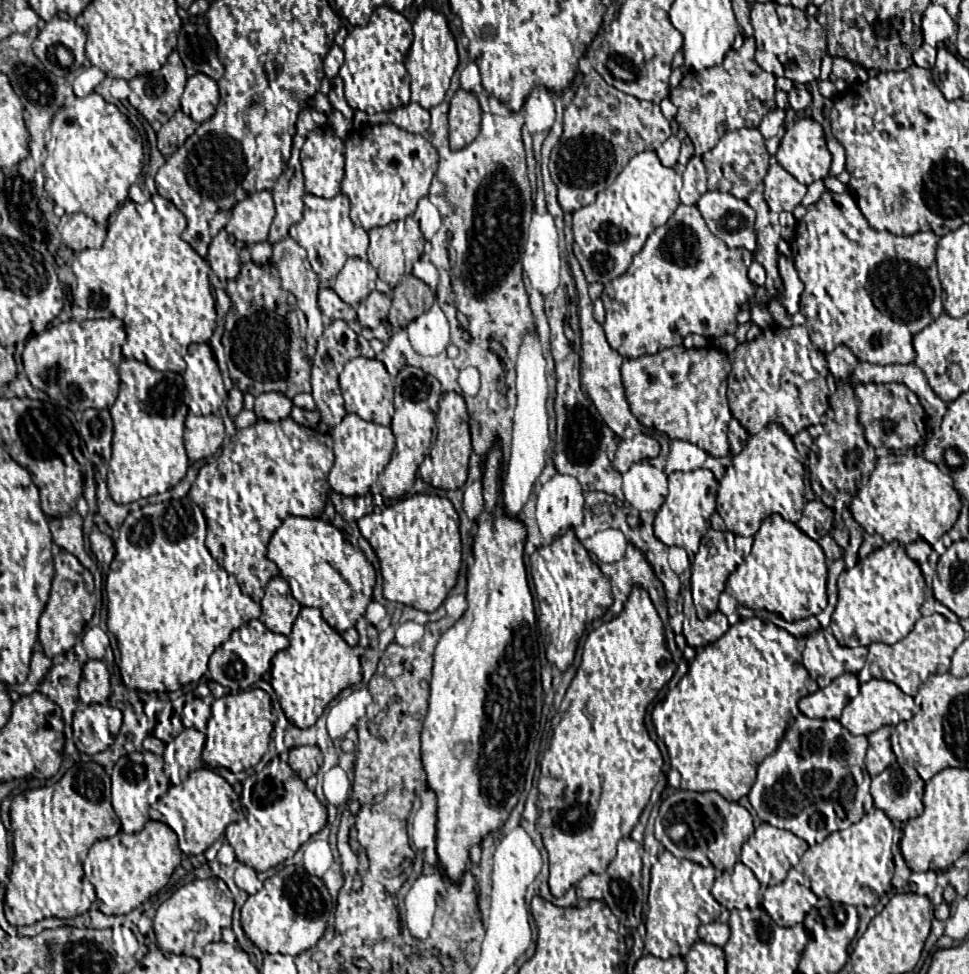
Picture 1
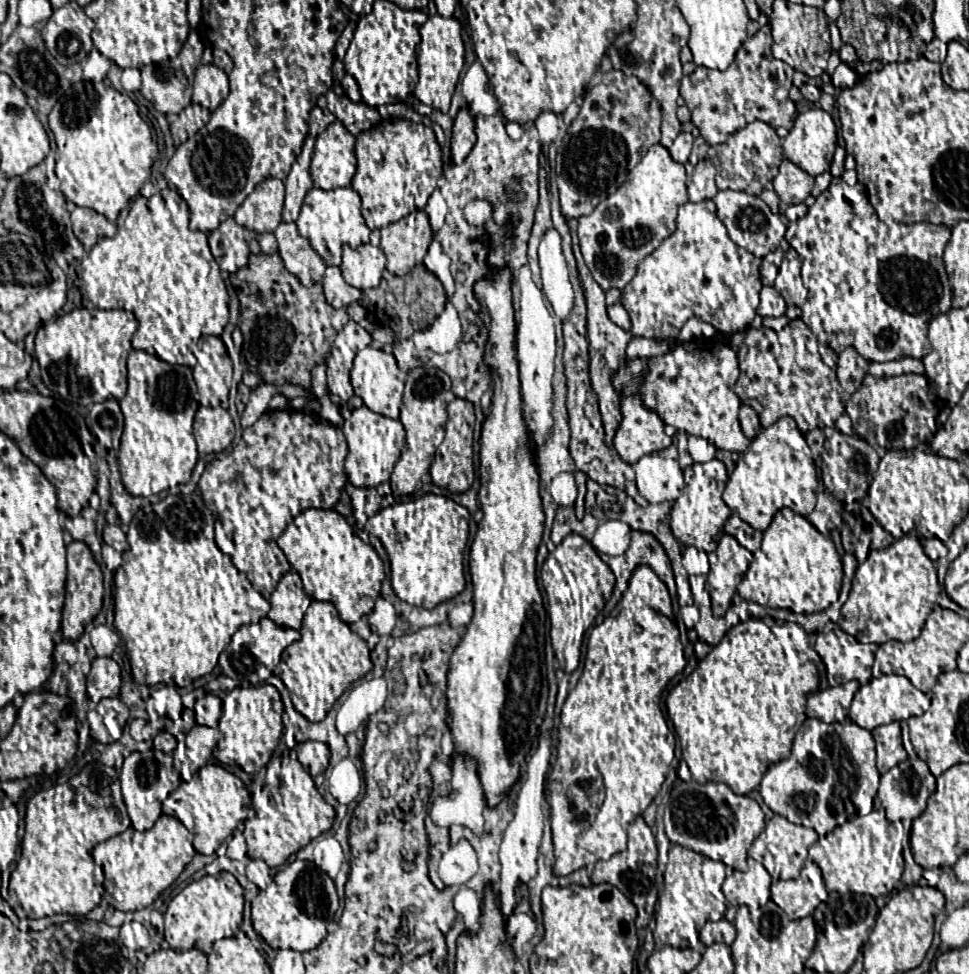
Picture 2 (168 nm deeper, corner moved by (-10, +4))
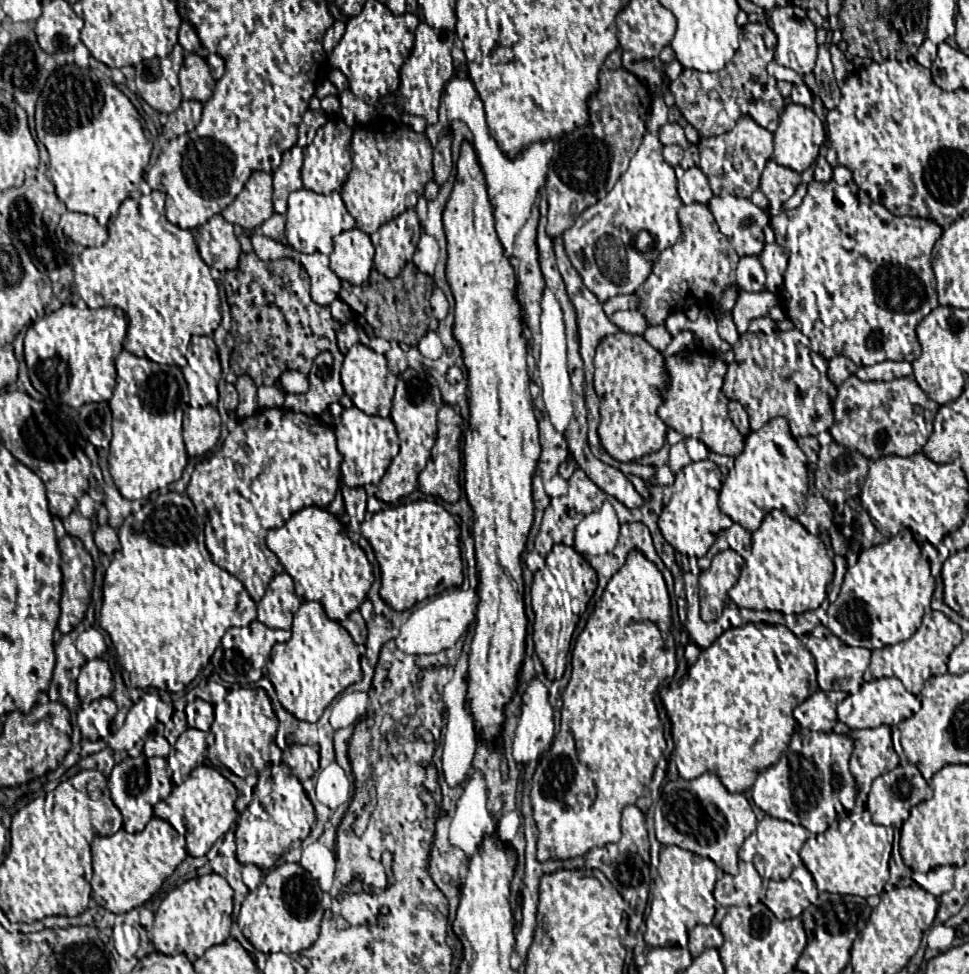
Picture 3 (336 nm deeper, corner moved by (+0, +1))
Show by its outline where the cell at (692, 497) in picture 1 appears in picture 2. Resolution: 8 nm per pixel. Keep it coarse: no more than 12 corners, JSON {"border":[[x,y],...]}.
{"border":[[718,459],[684,469],[670,529],[710,553],[732,515]]}

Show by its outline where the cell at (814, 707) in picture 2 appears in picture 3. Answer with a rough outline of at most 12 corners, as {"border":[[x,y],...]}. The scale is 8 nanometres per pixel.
{"border":[[818,690],[794,708],[802,728],[832,732],[844,692]]}

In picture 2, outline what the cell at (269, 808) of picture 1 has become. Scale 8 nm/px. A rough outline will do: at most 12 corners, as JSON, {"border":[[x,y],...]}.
{"border":[[294,751],[252,785],[248,857],[282,865],[332,827]]}

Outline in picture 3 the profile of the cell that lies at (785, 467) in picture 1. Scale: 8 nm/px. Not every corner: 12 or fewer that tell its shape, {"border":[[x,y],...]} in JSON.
{"border":[[788,420],[746,436],[718,506],[754,532],[774,508],[796,518],[806,456]]}

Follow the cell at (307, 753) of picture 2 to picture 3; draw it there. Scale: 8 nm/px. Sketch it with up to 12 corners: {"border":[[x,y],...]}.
{"border":[[292,744],[284,764],[298,780],[320,768],[318,746]]}

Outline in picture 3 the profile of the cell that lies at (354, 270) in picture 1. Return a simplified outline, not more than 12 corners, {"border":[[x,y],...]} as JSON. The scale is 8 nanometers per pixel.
{"border":[[352,228],[336,236],[330,268],[340,280],[370,276],[370,236]]}

